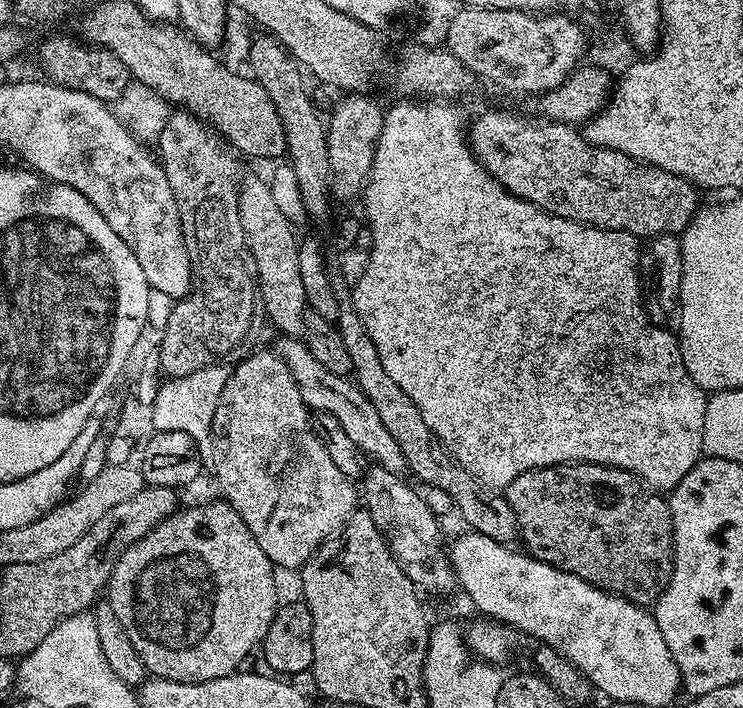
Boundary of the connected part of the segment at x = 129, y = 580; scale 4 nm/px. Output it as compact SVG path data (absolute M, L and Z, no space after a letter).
M219 503L196 504L193 508L181 507L173 516L167 516L159 526L147 532L141 540L131 544L122 553L108 579L107 603L114 606L114 614L118 614L118 622L122 622L130 642L134 642L134 650L138 650L145 669L153 677L161 676L174 682L210 682L210 678L229 676L231 672L236 671L238 662L243 657L257 651L276 613L278 607L278 599L276 600L277 569L271 558L262 550L262 546L258 546L254 534L250 534L246 522L242 522L242 518L233 510L231 504Z

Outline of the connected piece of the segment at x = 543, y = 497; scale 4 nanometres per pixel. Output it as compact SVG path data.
M579 462L574 464L555 464L549 468L531 468L528 472L518 474L518 478L514 478L514 482L508 484L506 499L516 515L519 539L521 541L524 539L525 545L523 544L523 547L528 555L533 556L536 560L541 560L555 568L572 572L578 578L593 584L595 588L613 592L614 595L626 598L635 604L655 605L656 599L668 587L670 574L672 573L672 515L668 509L668 501L659 491L649 488L633 472L627 472L621 468L610 468L606 464L581 464Z

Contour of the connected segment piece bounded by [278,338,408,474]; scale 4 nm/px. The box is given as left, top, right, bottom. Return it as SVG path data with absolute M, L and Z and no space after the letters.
M284 338L279 341L278 351L281 358L290 366L290 374L294 374L294 382L298 382L298 390L302 394L304 403L308 405L313 413L325 412L334 414L338 418L342 430L346 430L348 437L354 441L354 446L358 446L371 461L377 465L385 467L392 472L403 473L408 464L403 457L402 449L395 440L394 435L386 430L378 416L378 411L374 408L374 403L366 396L359 385L349 379L348 376L330 374L314 354L310 354L307 344L300 338Z

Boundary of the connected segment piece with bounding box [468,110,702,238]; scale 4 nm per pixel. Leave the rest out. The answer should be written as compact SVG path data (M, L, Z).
M488 110L468 128L469 148L481 167L513 196L529 201L553 216L576 220L593 228L629 232L637 238L683 233L684 227L696 216L702 204L701 193L686 178L670 174L653 164L644 164L618 150L592 144L579 127L536 118L526 118L506 110Z

